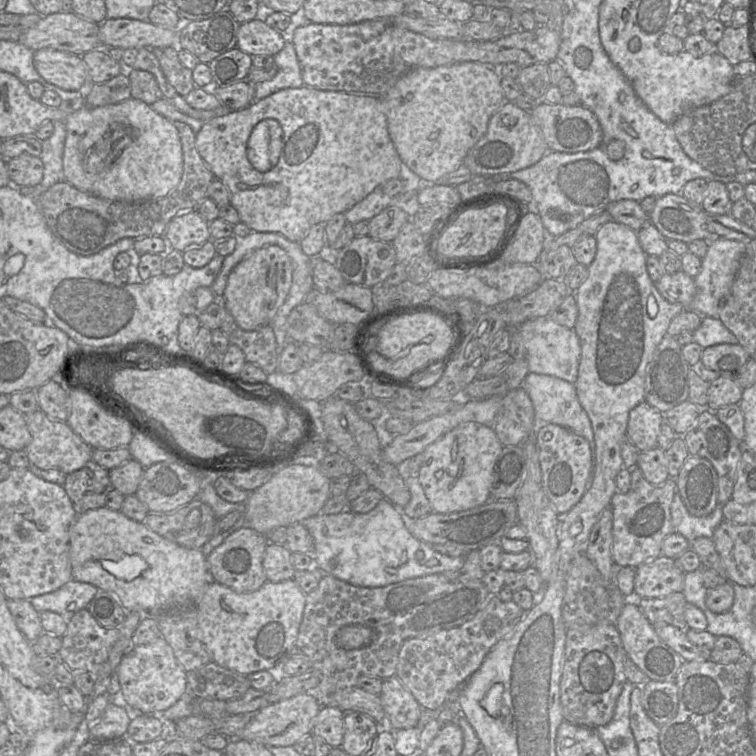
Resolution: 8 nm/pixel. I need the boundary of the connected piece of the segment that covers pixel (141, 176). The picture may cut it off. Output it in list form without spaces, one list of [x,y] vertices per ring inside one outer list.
[[[129,98],[100,107],[83,106],[64,121],[66,139],[63,153],[64,179],[75,188],[112,201],[148,201],[161,198],[179,184],[183,174],[183,153],[174,124],[145,102]]]

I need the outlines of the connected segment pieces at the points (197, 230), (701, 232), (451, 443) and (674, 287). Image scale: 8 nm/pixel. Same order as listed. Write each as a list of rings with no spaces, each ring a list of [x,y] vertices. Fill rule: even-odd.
[[[196,210],[184,211],[168,223],[164,238],[168,243],[168,249],[183,252],[211,239],[209,222]]]
[[[681,193],[658,197],[650,222],[668,239],[689,243],[693,240],[711,241],[708,213],[702,205],[685,198]]]
[[[474,421],[460,424],[428,445],[418,479],[433,512],[449,514],[486,503],[491,497],[494,465],[502,448],[493,425]]]
[[[682,270],[673,274],[665,273],[655,286],[667,301],[680,303],[686,307],[691,304],[696,295],[694,278]]]

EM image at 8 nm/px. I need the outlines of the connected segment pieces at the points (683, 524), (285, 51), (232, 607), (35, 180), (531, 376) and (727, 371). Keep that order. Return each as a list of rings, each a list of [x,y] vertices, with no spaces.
[[[675,492],[671,504],[671,520],[674,532],[683,535],[689,542],[698,537],[712,538],[717,526],[724,520],[723,505],[717,504],[708,515],[691,515],[683,504],[680,494]]]
[[[290,39],[273,57],[277,72],[272,79],[254,85],[255,94],[253,101],[259,101],[284,88],[299,88],[304,85],[301,67]]]
[[[294,579],[282,582],[267,580],[258,590],[250,593],[238,593],[216,581],[210,581],[195,607],[198,610],[202,641],[211,654],[213,662],[247,676],[262,670],[278,672],[296,642],[305,603],[306,594]]]
[[[20,155],[6,159],[10,183],[16,187],[37,186],[44,176],[44,165],[39,156]]]
[[[529,372],[526,378],[524,379],[522,386],[526,390],[532,401],[535,410],[535,415],[539,423],[550,423],[562,426],[584,437],[589,442],[591,450],[591,466],[592,466],[592,479],[593,479],[593,473],[596,468],[596,445],[594,442],[594,434],[588,414],[586,413],[586,411],[583,409],[583,407],[579,402],[575,384],[555,376]]]
[[[717,344],[703,349],[701,363],[721,376],[736,379],[750,356],[739,344]]]

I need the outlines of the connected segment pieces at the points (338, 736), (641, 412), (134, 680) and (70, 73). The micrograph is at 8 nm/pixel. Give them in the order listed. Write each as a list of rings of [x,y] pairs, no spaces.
[[[322,706],[318,716],[314,719],[313,736],[322,737],[328,744],[341,747],[344,739],[345,713],[333,706]]]
[[[644,400],[629,413],[627,436],[639,452],[653,449],[658,446],[663,422],[664,414]]]
[[[162,636],[146,645],[131,646],[123,656],[116,674],[121,685],[121,702],[144,715],[160,715],[175,705],[187,691],[187,672]]]
[[[42,48],[34,51],[33,64],[47,82],[64,90],[86,90],[89,85],[88,68],[77,54]]]

